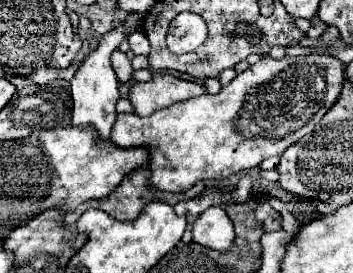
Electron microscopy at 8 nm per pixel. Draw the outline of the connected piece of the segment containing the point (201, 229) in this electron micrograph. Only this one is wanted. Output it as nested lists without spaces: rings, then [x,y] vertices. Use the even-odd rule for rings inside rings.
[[[212,207],[208,209],[208,213],[202,213],[196,223],[194,223],[194,241],[204,245],[204,247],[212,247],[218,251],[226,251],[230,249],[230,245],[234,243],[234,227],[230,225],[230,219],[224,211],[216,213],[218,209]],[[216,217],[222,217],[220,221]]]

